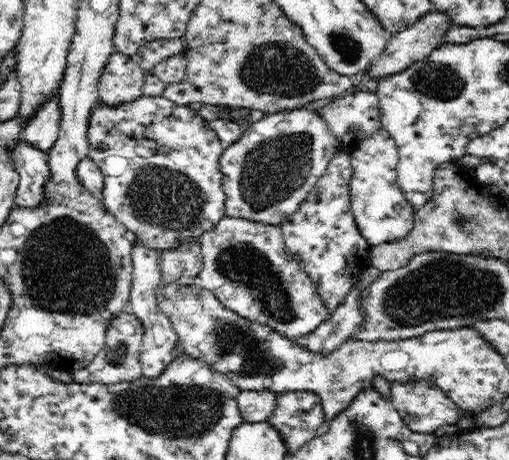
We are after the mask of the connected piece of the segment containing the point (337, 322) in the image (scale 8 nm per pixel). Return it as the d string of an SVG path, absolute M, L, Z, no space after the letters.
M374 267L363 272L361 282L350 292L349 298L339 308L331 311L321 324L317 324L315 330L297 337L296 342L313 352L333 352L343 342L354 339L361 324L361 311L357 307L357 290L375 280L378 272Z

